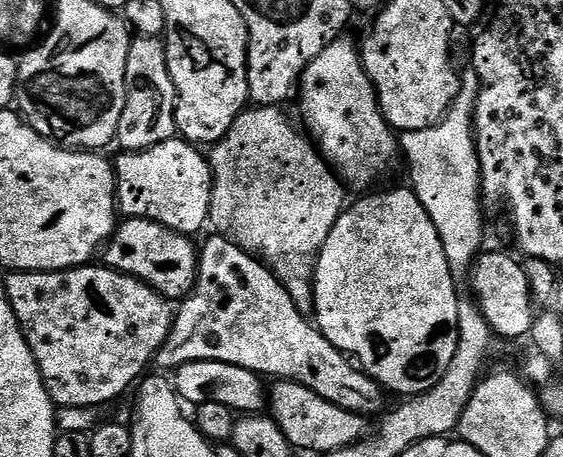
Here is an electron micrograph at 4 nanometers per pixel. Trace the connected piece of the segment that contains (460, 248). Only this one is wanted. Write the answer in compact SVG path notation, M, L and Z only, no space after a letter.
M465 67L461 73L458 96L444 117L428 129L405 131L398 140L401 153L410 168L412 189L419 202L434 220L446 260L453 275L463 280L481 253L484 220L482 218L482 187L480 184L480 157L475 140L475 108L483 82L477 70Z

